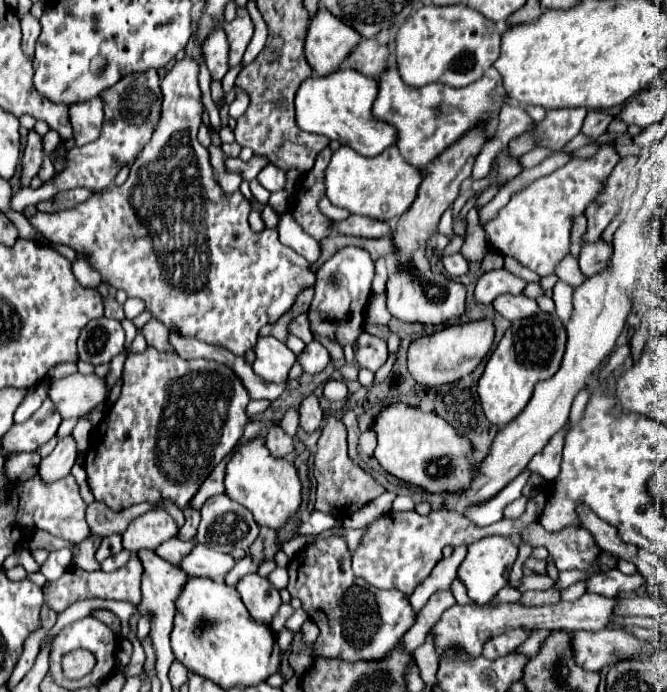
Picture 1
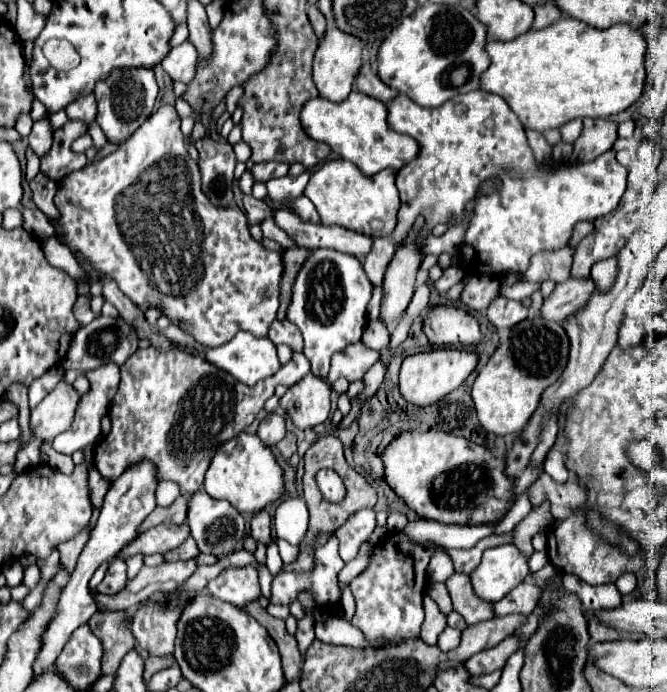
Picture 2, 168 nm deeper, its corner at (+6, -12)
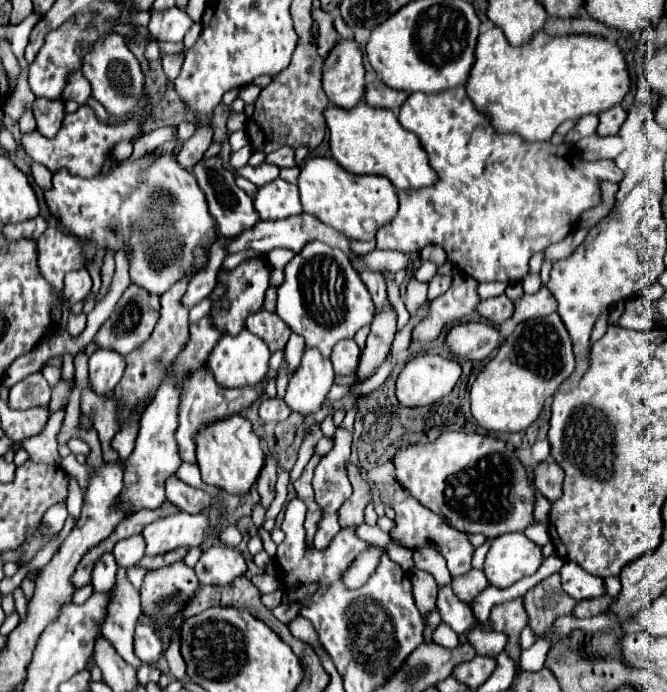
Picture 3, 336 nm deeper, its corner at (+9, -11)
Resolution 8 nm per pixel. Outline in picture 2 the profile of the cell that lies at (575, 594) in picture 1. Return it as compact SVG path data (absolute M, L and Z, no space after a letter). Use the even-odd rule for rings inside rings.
M508 636L498 646L474 654L470 660L464 662L464 668L468 670L470 676L482 676L482 674L490 674L494 670L502 670L504 664L506 664L506 660L510 658L510 654L514 650L518 650L522 644L524 642L516 640L514 636Z

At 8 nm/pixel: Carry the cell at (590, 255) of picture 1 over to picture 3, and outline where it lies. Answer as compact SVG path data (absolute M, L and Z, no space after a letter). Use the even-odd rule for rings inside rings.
M547 287L539 289L535 295L523 295L519 301L515 301L515 315L513 321L521 323L533 317L545 317L557 311L557 301L551 295Z

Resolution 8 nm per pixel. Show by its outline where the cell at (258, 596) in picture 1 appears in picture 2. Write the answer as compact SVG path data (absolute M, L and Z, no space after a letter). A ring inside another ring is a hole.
M254 566L224 568L220 576L206 584L206 594L230 602L238 608L244 608L248 602L258 600L260 596L258 572Z

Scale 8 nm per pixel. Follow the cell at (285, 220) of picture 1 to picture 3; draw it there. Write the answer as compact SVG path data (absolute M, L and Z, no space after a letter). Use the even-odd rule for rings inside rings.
M221 155L211 157L211 159L201 159L197 165L191 167L191 173L195 175L199 189L205 193L207 203L209 203L209 211L211 211L211 215L217 219L219 231L221 231L225 237L239 235L239 233L243 233L243 231L247 231L247 229L253 229L253 227L261 221L261 219L259 219L259 213L257 213L255 207L253 207L253 201L247 197L247 193L245 193L243 189L237 187L235 177L233 177L233 173L223 165Z

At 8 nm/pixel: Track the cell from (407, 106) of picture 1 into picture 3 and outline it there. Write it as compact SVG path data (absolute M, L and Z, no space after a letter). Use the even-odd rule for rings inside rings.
M457 87L451 91L443 91L443 93L433 93L433 95L425 95L425 93L413 93L407 97L407 101L399 107L399 123L403 129L415 133L423 145L423 149L429 155L429 165L431 169L437 173L437 181L429 187L421 187L421 189L413 189L413 191L397 191L399 195L399 211L395 215L395 219L381 227L377 231L377 249L399 249L399 251L419 251L423 249L427 243L437 243L447 251L447 259L453 261L453 265L457 265L463 273L475 277L477 281L521 281L527 275L529 269L529 259L531 255L543 251L547 245L561 241L575 225L575 221L579 219L579 215L591 207L597 207L601 203L601 181L611 181L611 183L619 183L623 179L623 171L615 165L615 161L611 159L601 159L601 161L583 161L579 155L571 153L571 147L563 145L551 145L549 141L545 143L527 143L523 137L515 135L515 133L499 133L497 129L493 129L491 119L487 115L483 115L467 97L465 87Z

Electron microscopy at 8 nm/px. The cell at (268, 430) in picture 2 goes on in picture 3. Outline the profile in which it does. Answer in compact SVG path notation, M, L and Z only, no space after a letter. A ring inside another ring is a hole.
M277 397L275 399L263 399L261 407L259 407L259 417L265 425L267 423L271 423L271 425L281 423L289 417L289 413L291 413L291 409L287 409L283 399L277 399Z

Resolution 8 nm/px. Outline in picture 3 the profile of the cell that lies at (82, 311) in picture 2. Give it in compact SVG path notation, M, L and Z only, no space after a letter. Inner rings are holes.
M69 313L67 331L69 331L69 333L75 337L75 335L79 335L83 329L85 329L85 313L79 313L79 315L75 315L75 313Z

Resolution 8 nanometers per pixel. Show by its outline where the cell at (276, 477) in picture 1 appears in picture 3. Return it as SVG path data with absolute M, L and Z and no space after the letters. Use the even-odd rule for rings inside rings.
M233 415L231 419L213 423L211 427L205 427L195 437L195 443L197 443L197 463L201 469L201 479L207 485L227 491L229 495L239 495L239 497L243 497L245 493L253 489L265 465L267 453L261 445L261 439L255 435L249 419L241 415Z

